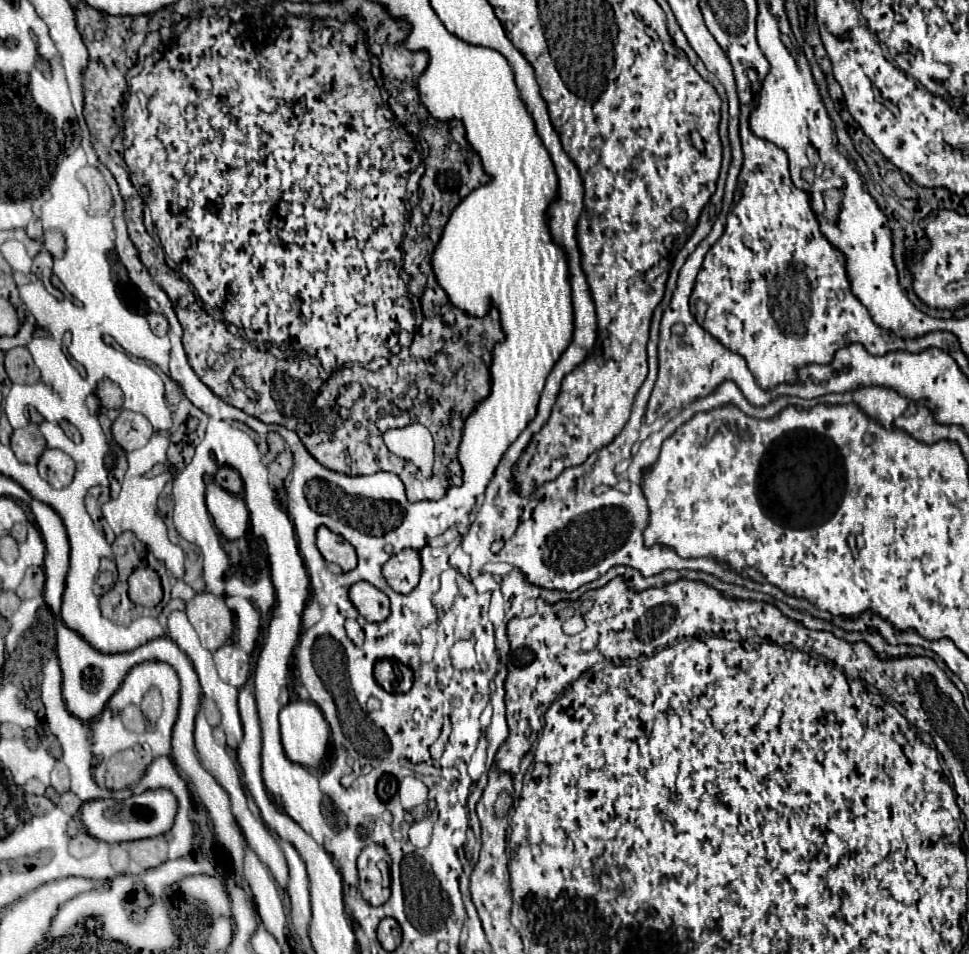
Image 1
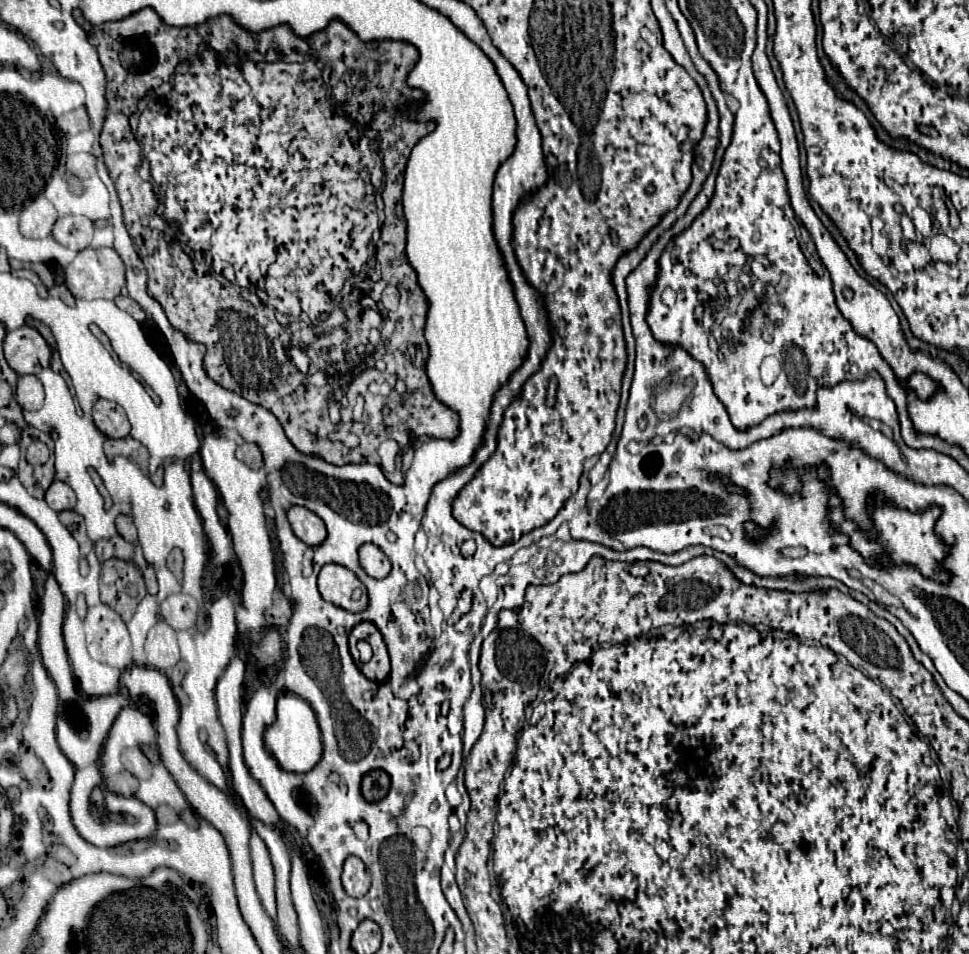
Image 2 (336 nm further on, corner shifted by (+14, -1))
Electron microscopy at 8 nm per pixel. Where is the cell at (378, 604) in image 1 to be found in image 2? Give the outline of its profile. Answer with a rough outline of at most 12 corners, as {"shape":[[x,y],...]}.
{"shape":[[341,565],[319,571],[321,597],[349,613],[367,609],[367,589]]}

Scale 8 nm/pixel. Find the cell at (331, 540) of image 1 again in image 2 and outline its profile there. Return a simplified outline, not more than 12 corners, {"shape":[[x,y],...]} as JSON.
{"shape":[[295,505],[287,511],[293,533],[309,547],[327,539],[325,523]]}

